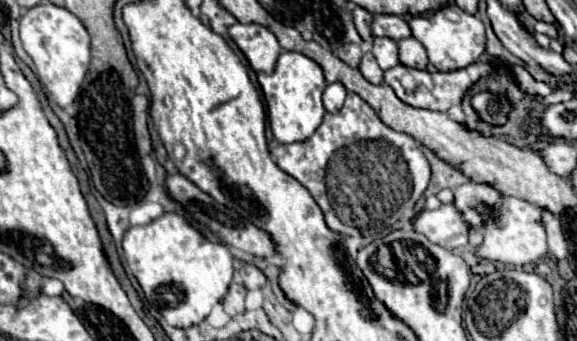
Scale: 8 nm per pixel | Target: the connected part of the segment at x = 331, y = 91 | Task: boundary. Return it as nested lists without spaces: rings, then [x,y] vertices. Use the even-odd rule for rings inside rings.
[[[331,83],[325,87],[323,91],[323,105],[329,113],[337,113],[341,107],[343,107],[343,101],[345,101],[345,87],[341,87],[341,83]]]

